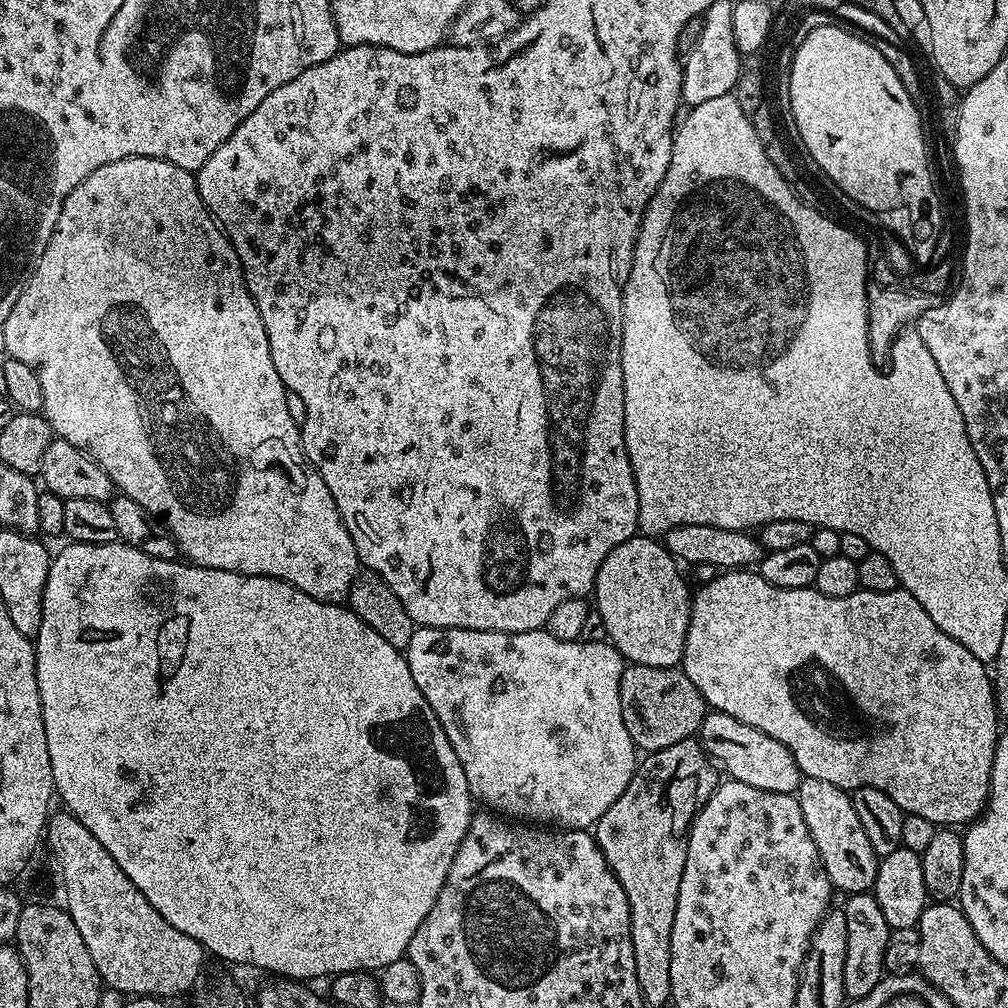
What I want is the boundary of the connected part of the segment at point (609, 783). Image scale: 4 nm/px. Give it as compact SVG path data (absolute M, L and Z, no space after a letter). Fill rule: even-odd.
M417 627L412 633L410 642L406 649L410 674L414 674L414 682L418 682L418 690L422 690L422 698L430 702L430 710L438 718L442 730L446 730L446 738L450 738L450 746L454 746L454 754L458 754L458 762L462 762L462 771L466 773L468 789L472 791L473 797L480 800L481 805L487 806L493 813L499 814L504 818L511 818L516 822L531 822L536 826L555 826L560 830L588 830L600 821L602 814L614 806L616 799L626 790L630 778L636 773L638 763L638 749L634 741L630 738L630 730L626 730L626 722L622 722L622 698L620 697L620 683L622 674L626 667L626 661L620 652L610 642L586 642L585 640L559 640L550 635L547 630L539 632L479 632L478 630L466 630L465 628L421 628Z

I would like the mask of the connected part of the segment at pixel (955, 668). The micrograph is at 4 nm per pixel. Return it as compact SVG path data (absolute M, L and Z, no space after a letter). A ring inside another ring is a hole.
M724 570L713 576L716 577L709 584L702 585L697 592L695 589L694 595L692 596L690 622L686 630L684 658L682 661L682 671L690 678L690 682L694 682L694 686L698 686L698 690L708 704L709 709L721 712L722 714L730 714L730 718L738 718L738 722L746 722L746 726L754 726L754 730L762 730L762 734L770 734L770 738L778 738L778 742L782 742L782 746L786 746L786 750L790 750L790 754L794 754L794 762L798 762L800 771L804 776L822 778L826 782L830 782L833 786L838 786L845 790L874 786L878 790L890 794L890 798L894 798L894 802L898 802L898 806L905 814L921 816L922 818L926 818L931 824L937 826L960 826L956 824L967 826L983 813L984 805L988 802L990 778L992 777L992 763L994 762L996 742L998 739L998 727L996 728L998 713L996 711L994 680L990 675L989 669L988 672L984 669L987 668L985 661L974 658L974 654L970 654L970 650L966 650L966 646L962 646L962 642L954 642L954 638L950 638L945 632L938 630L938 626L934 626L934 618L930 618L930 614L926 614L926 610L922 610L918 598L914 598L911 593L904 591L901 587L890 590L889 592L865 592L858 590L846 598L826 598L826 594L822 594L814 586L810 588L799 588L798 590L786 590L778 586L770 586L770 582L766 582L766 578L762 578L759 571L756 570Z

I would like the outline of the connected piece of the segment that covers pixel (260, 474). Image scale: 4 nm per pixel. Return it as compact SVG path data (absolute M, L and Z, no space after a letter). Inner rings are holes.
M141 156L122 158L118 162L110 162L110 166L102 166L98 170L94 170L94 174L90 174L90 178L86 178L77 188L70 190L66 202L62 202L62 214L58 214L54 234L50 238L46 250L42 250L42 258L37 262L36 268L28 275L26 286L22 290L22 294L18 294L18 302L14 302L14 310L10 310L10 318L6 318L2 332L4 332L4 348L8 351L7 355L18 362L26 362L26 366L30 366L30 370L34 370L38 374L38 382L42 382L42 402L44 403L42 415L47 418L53 433L59 439L73 444L75 448L82 449L94 463L102 466L102 470L106 470L106 474L111 478L115 491L119 495L134 498L134 502L138 502L138 506L145 508L151 516L155 516L176 539L179 555L187 563L197 564L200 568L213 568L247 576L269 576L272 580L285 580L295 588L300 588L306 594L310 594L310 598L327 604L343 605L347 601L350 586L362 571L358 550L354 550L354 542L342 522L340 511L326 482L322 482L319 472L304 457L304 446L300 442L300 426L295 425L293 419L290 418L289 407L286 406L286 396L289 391L285 388L282 378L278 378L278 370L274 370L274 358L270 358L270 342L266 338L266 326L262 326L262 314L258 314L258 306L246 286L238 254L228 241L228 237L225 236L216 217L202 202L193 173L182 170L165 160L142 158Z

